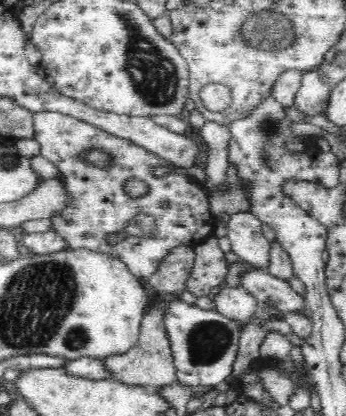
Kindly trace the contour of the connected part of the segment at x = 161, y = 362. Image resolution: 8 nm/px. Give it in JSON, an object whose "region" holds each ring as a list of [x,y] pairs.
{"region":[[[168,296],[158,297],[148,306],[139,325],[139,336],[134,345],[130,346],[121,354],[110,354],[104,358],[108,370],[115,379],[128,384],[142,385],[147,389],[159,390],[163,386],[175,383],[175,365],[171,354],[170,340],[167,337],[167,329],[164,323],[169,314],[171,298]]]}

